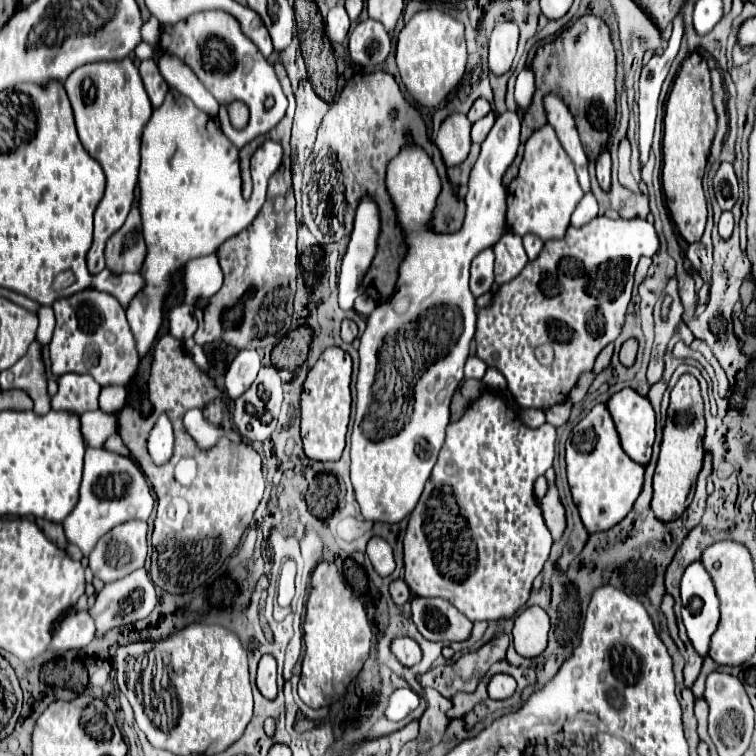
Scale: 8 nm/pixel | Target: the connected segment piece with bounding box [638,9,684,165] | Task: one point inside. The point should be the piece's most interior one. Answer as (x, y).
(654, 72)

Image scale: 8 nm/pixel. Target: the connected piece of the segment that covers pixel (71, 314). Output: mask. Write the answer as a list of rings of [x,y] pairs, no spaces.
[[[80,291],[72,297],[62,297],[52,305],[56,313],[56,329],[54,337],[50,343],[50,371],[54,375],[64,375],[64,373],[88,373],[96,379],[100,385],[126,385],[140,363],[140,355],[136,351],[136,341],[134,335],[128,327],[126,321],[126,311],[118,303],[116,297],[104,293],[104,291]]]

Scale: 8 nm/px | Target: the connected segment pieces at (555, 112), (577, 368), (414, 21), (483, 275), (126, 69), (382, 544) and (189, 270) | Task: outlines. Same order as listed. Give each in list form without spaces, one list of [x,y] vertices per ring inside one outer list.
[[[552,93],[546,95],[544,107],[546,107],[546,113],[548,113],[548,123],[554,127],[562,147],[566,149],[566,153],[570,155],[570,159],[576,165],[576,175],[578,175],[578,181],[582,185],[582,191],[588,193],[590,191],[588,157],[586,157],[584,149],[582,149],[582,143],[580,143],[580,137],[578,137],[572,113],[564,105],[564,101],[560,101],[560,97],[556,97]]]
[[[598,215],[596,219],[592,219],[592,221],[590,221],[588,225],[584,225],[584,227],[572,227],[572,225],[570,225],[568,231],[566,231],[566,235],[564,235],[562,239],[546,241],[542,253],[538,255],[538,259],[530,261],[530,263],[524,267],[524,271],[522,271],[516,279],[504,283],[504,285],[500,287],[500,291],[494,293],[492,307],[478,311],[478,327],[476,327],[476,337],[474,337],[474,339],[476,339],[476,355],[478,355],[482,361],[486,361],[490,367],[498,367],[498,369],[504,373],[504,377],[506,377],[506,381],[508,381],[508,389],[510,389],[510,393],[514,395],[516,403],[518,403],[522,409],[536,407],[536,409],[546,411],[546,409],[550,409],[550,407],[554,407],[554,405],[566,401],[566,399],[568,399],[568,393],[570,393],[570,389],[576,385],[578,377],[580,377],[582,373],[592,371],[598,353],[600,353],[608,343],[612,343],[612,341],[620,335],[622,325],[624,325],[626,307],[628,307],[628,303],[630,303],[630,293],[632,293],[630,273],[634,273],[634,269],[636,269],[636,265],[638,265],[638,259],[640,259],[640,255],[644,253],[644,249],[660,249],[660,239],[658,239],[658,233],[656,233],[654,225],[652,225],[650,221],[644,221],[644,219],[630,219],[630,221],[626,221],[626,219],[616,219],[616,221],[614,221],[614,219],[608,219],[608,217],[604,217],[604,215]]]
[[[426,9],[414,13],[414,17],[402,27],[396,43],[396,63],[400,77],[408,93],[426,107],[438,107],[442,99],[460,83],[466,67],[466,41],[464,25],[452,15]]]
[[[484,249],[472,261],[472,269],[470,269],[470,291],[474,293],[474,297],[492,289],[492,283],[494,283],[494,271],[492,269],[494,269],[494,251]]]
[[[130,57],[82,65],[72,71],[64,85],[74,109],[78,137],[88,155],[102,165],[106,175],[106,193],[94,213],[94,243],[88,251],[88,271],[96,275],[102,271],[106,239],[122,227],[134,203],[140,167],[140,135],[152,115],[152,105],[142,85],[138,67]]]
[[[372,537],[366,545],[366,555],[370,563],[374,565],[376,573],[382,577],[388,577],[394,571],[394,555],[392,547],[382,537]]]
[[[216,255],[198,257],[184,267],[184,285],[188,305],[196,305],[200,299],[210,299],[222,287],[222,269]]]

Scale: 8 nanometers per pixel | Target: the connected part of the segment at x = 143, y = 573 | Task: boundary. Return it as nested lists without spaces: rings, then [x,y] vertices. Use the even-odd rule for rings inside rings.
[[[144,567],[132,571],[124,579],[118,579],[114,583],[104,585],[104,589],[96,595],[94,607],[90,609],[90,613],[92,613],[94,621],[96,621],[98,635],[104,635],[112,627],[124,627],[124,625],[128,625],[132,621],[146,619],[152,613],[152,609],[154,609],[156,599],[158,599],[156,597],[156,587],[154,587],[148,571]]]

